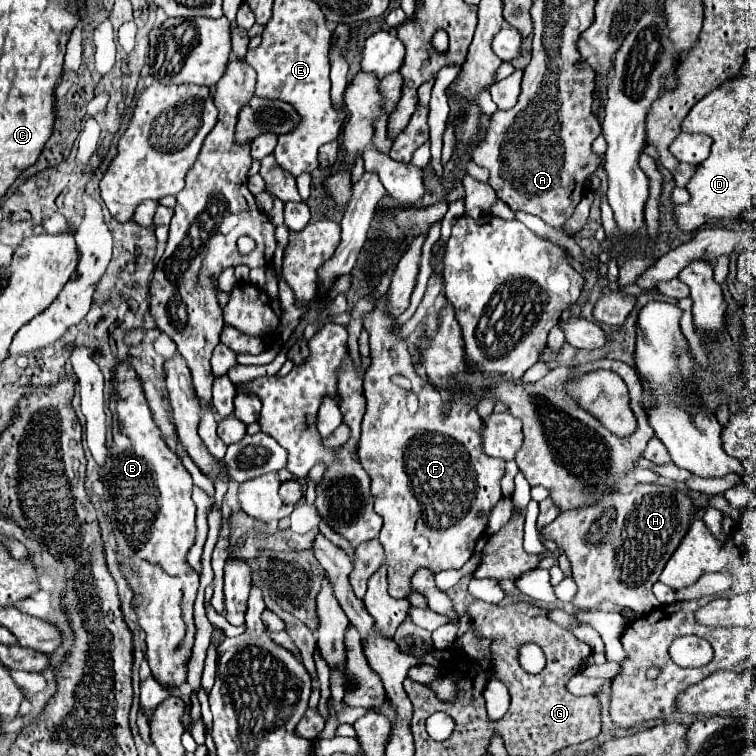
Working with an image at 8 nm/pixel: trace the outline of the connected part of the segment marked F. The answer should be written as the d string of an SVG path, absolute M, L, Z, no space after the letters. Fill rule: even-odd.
M382 294L380 298L374 300L374 308L372 312L364 314L362 316L362 322L364 322L364 328L368 330L370 334L370 358L372 358L372 364L368 366L366 374L364 374L364 396L366 396L366 416L362 420L362 438L360 438L360 446L358 446L358 456L360 456L360 464L362 468L368 472L368 476L372 478L372 496L376 500L376 512L384 518L384 526L380 530L380 544L384 546L384 552L386 552L386 568L388 568L388 592L390 596L394 598L406 598L406 594L410 592L410 576L414 574L414 570L418 568L430 568L432 572L440 572L440 570L448 570L448 568L462 568L470 556L474 554L474 546L476 546L476 540L486 532L486 524L488 524L488 516L492 512L492 508L498 504L498 500L502 498L502 488L500 488L500 482L502 482L502 476L504 476L504 466L506 462L502 458L492 458L484 452L482 448L482 428L484 428L484 422L482 418L478 416L474 404L466 404L466 400L452 400L452 404L448 404L448 410L444 408L444 400L440 396L440 392L436 388L432 388L430 384L422 384L422 378L420 374L416 372L414 368L414 362L412 362L412 356L408 352L408 342L400 336L400 324L398 320L388 312L388 294ZM392 376L406 376L410 380L410 386L400 386L392 380Z

